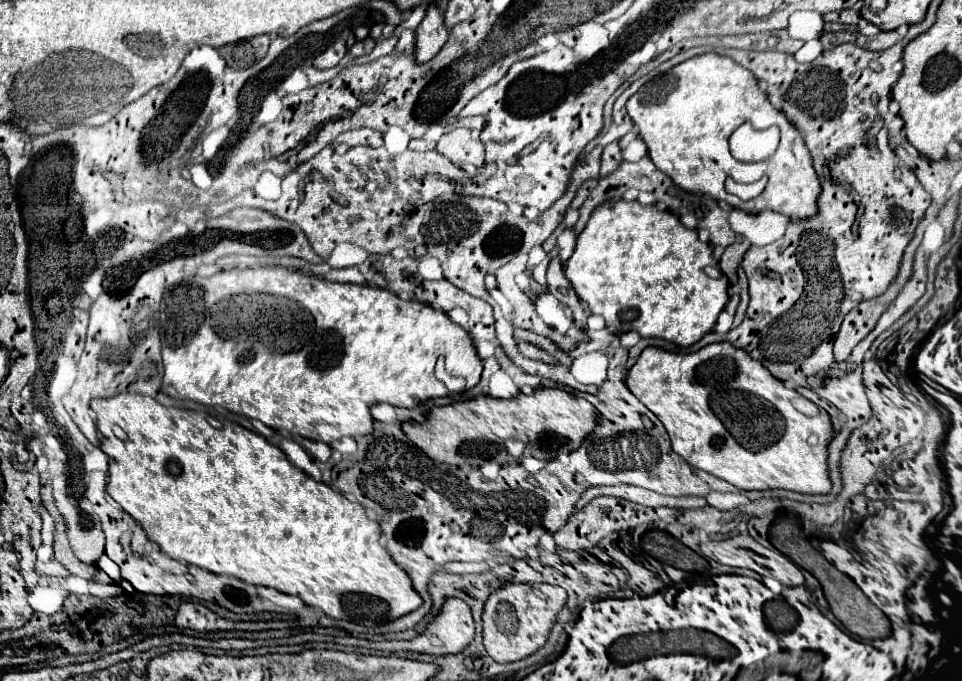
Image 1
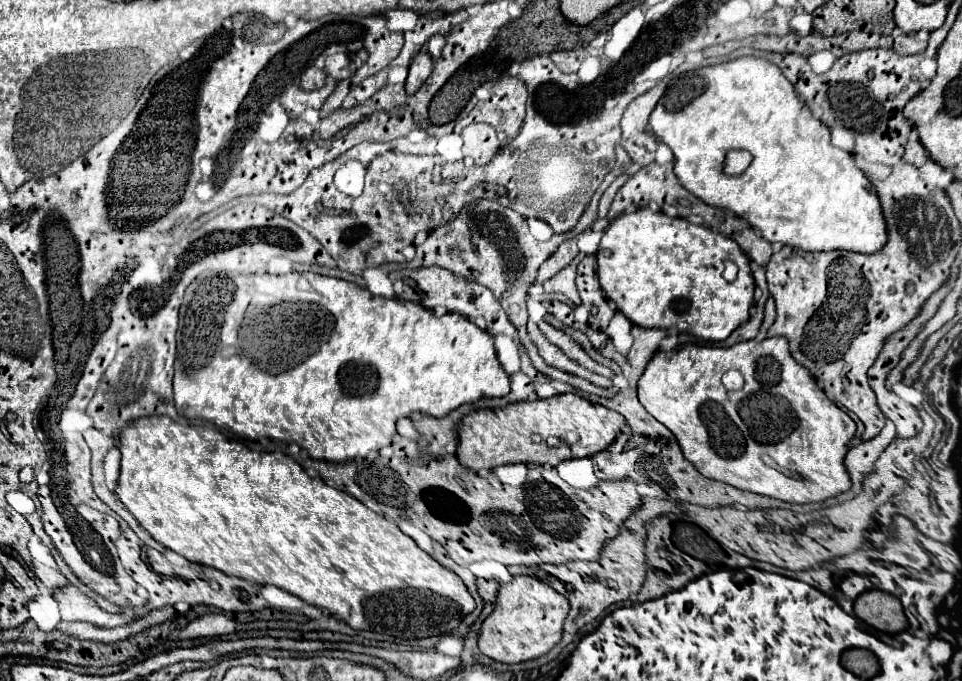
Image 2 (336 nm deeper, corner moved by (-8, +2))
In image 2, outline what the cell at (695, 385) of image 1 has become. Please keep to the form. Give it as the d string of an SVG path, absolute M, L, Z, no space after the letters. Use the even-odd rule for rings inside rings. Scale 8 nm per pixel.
M785 338L747 340L729 348L687 344L681 350L659 352L639 380L639 402L673 432L683 456L705 478L791 504L821 502L851 488L843 458L857 426L845 410L825 396L807 368L801 368L791 356ZM731 368L739 370L745 378L745 386L737 392L727 390L721 382L721 376Z

